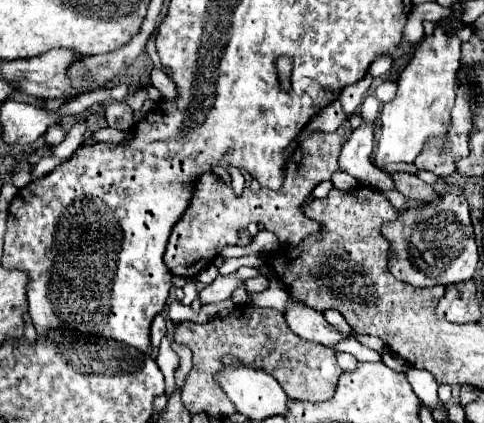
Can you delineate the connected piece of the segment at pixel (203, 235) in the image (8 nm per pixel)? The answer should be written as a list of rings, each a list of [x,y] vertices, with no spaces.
[[[344,121],[334,133],[314,131],[306,139],[302,139],[292,157],[286,161],[284,183],[276,191],[264,187],[260,191],[252,191],[244,187],[244,193],[236,195],[232,187],[226,185],[218,175],[210,171],[202,173],[200,179],[196,179],[192,201],[184,211],[184,217],[180,217],[180,221],[174,225],[170,241],[166,245],[164,263],[172,271],[172,275],[194,279],[202,271],[202,267],[206,267],[220,255],[226,245],[236,245],[240,229],[246,229],[250,223],[268,227],[268,231],[278,237],[280,247],[296,247],[304,237],[320,233],[322,225],[308,219],[302,211],[302,205],[318,183],[328,181],[332,173],[338,171],[338,155],[342,143],[350,137],[350,133],[350,121]]]

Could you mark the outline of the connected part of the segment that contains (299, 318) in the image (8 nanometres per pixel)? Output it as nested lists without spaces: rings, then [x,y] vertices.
[[[288,301],[286,321],[288,321],[290,329],[296,335],[300,335],[302,339],[314,341],[314,343],[320,343],[320,345],[328,345],[330,349],[334,349],[340,341],[346,339],[336,327],[332,327],[322,317],[322,313],[318,313],[316,309],[298,305],[294,301]]]

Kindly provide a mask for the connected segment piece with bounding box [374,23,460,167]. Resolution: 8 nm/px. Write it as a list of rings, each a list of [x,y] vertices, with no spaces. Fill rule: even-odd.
[[[436,23],[434,35],[424,37],[416,47],[412,61],[398,77],[398,93],[380,111],[380,139],[376,143],[374,163],[414,163],[428,139],[446,141],[450,111],[456,99],[456,73],[460,69],[460,39],[452,37],[444,25]]]

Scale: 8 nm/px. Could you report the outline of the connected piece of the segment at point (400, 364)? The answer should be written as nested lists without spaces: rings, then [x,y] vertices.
[[[384,353],[384,355],[382,355],[382,363],[388,365],[390,369],[394,369],[394,371],[402,371],[402,373],[408,369],[408,363],[404,363],[404,361],[402,361],[400,357],[396,357],[394,353]]]

